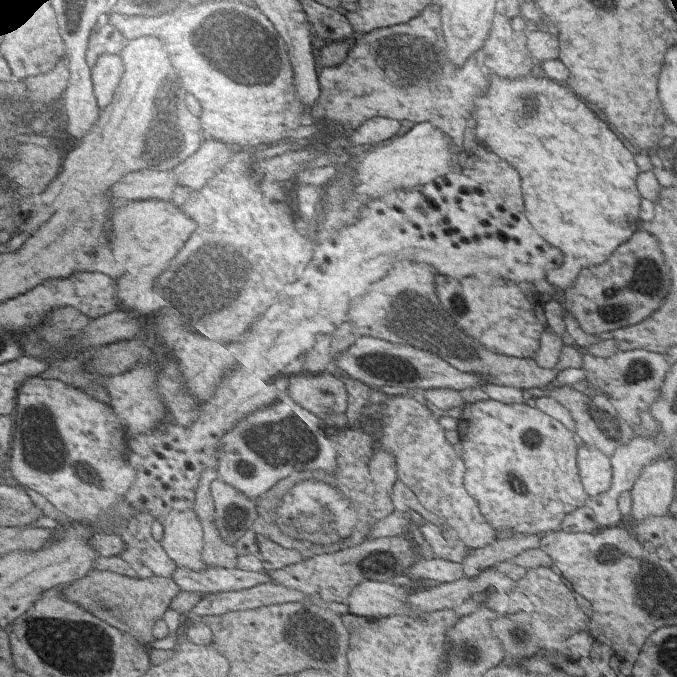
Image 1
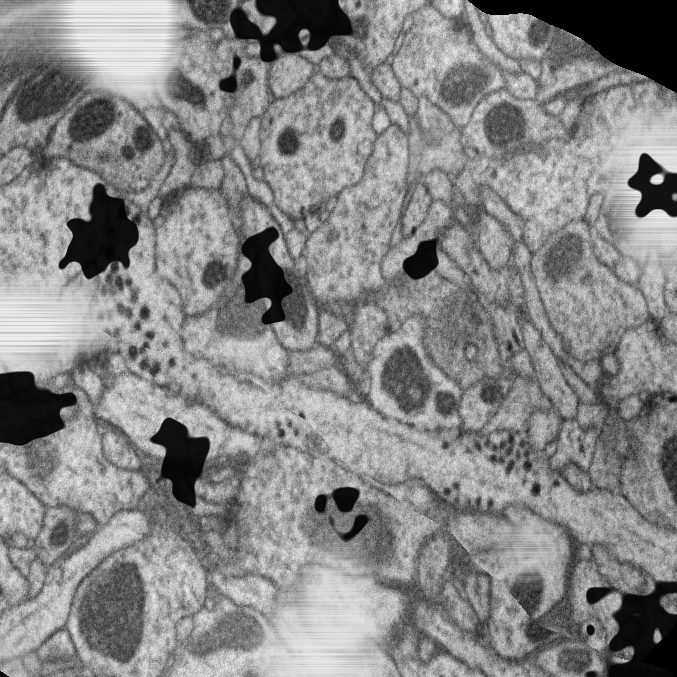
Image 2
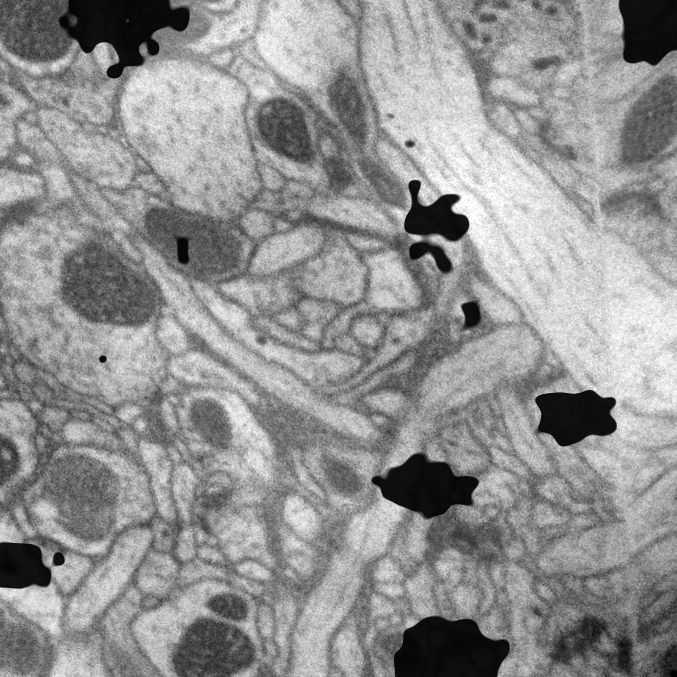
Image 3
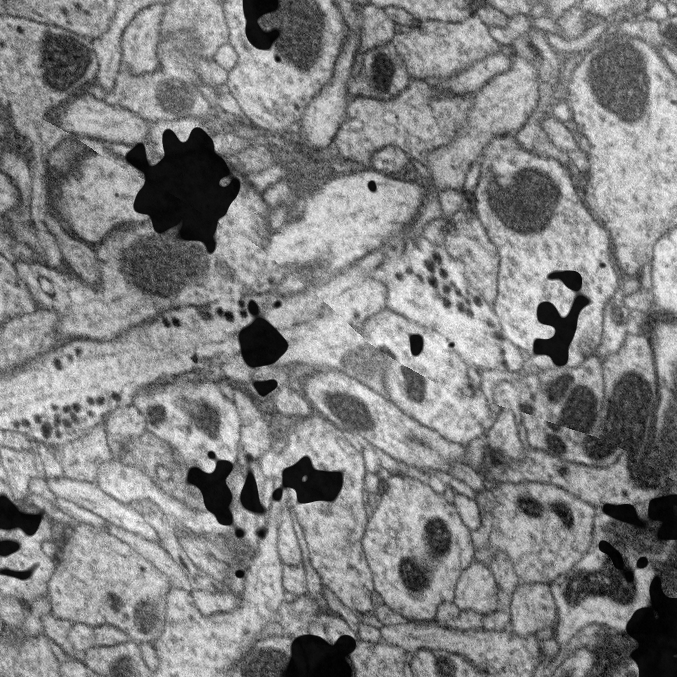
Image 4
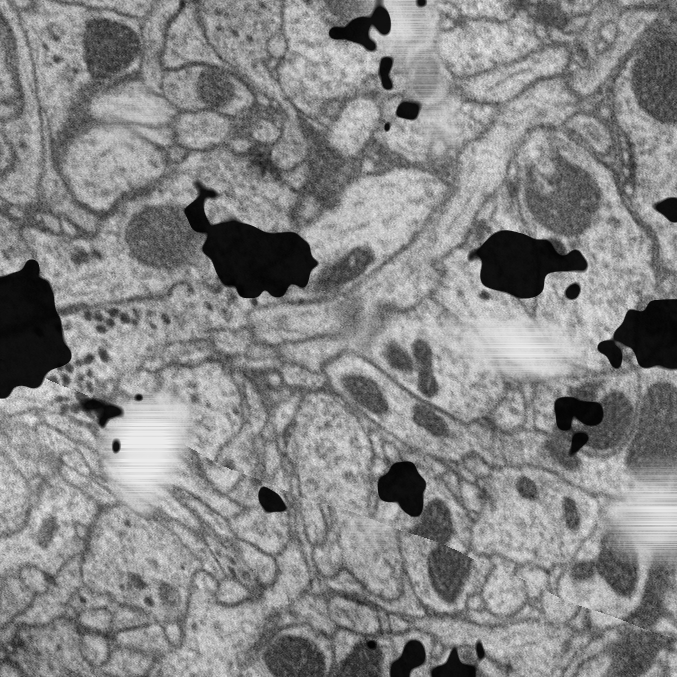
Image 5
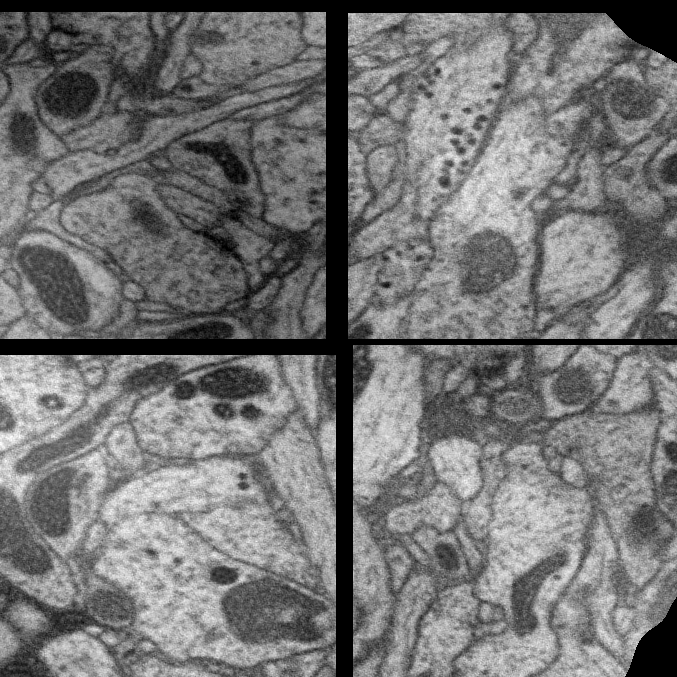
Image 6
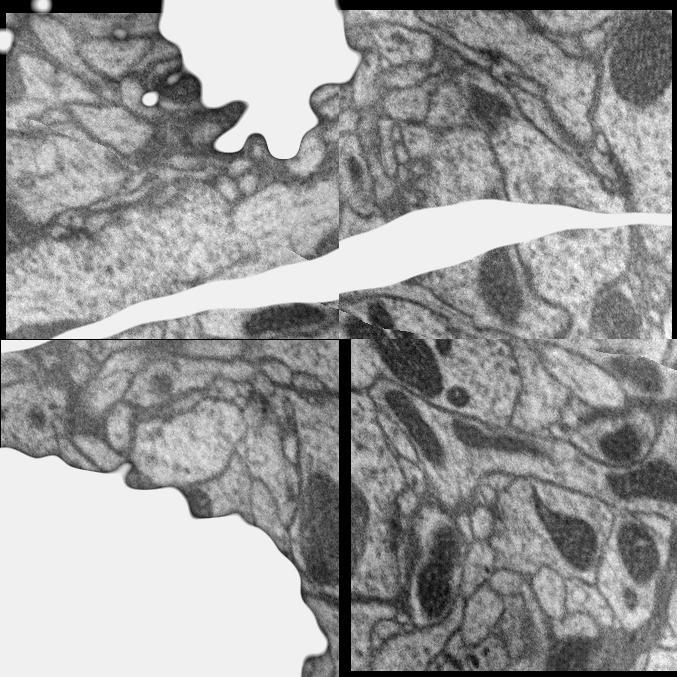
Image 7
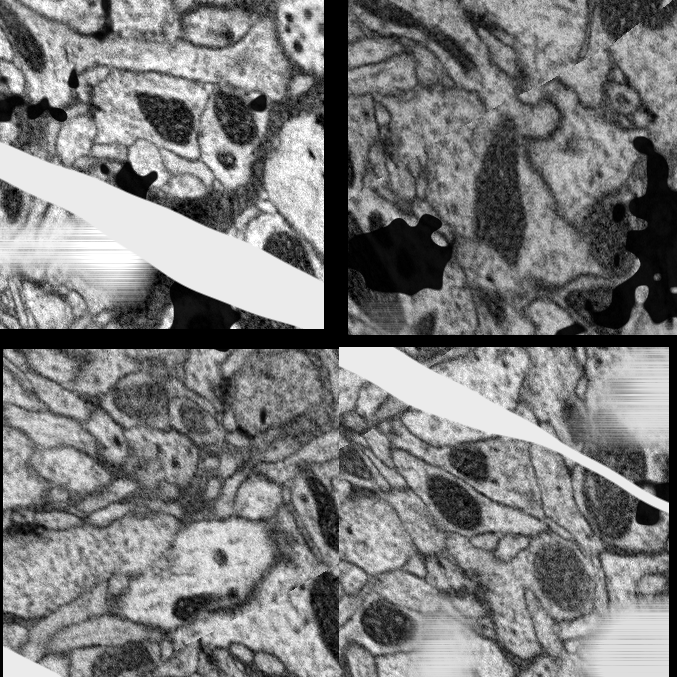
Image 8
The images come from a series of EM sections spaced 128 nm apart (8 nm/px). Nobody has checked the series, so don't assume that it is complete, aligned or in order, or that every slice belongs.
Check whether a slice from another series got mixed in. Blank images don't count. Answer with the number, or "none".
3

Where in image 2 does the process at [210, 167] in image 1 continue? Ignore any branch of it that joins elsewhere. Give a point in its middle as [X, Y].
[250, 590]

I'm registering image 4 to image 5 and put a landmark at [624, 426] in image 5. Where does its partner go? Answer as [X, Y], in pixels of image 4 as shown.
[583, 418]

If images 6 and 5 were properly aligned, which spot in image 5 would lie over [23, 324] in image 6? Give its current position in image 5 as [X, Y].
[469, 544]

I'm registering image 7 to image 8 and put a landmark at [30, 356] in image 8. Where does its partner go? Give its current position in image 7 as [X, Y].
[62, 48]

